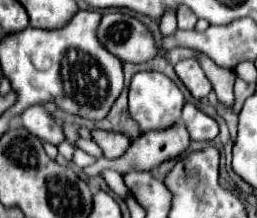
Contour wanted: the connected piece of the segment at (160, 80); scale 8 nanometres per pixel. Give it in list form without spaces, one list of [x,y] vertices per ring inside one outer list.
[[[149,70],[149,72],[135,72],[129,84],[129,112],[131,118],[139,122],[141,130],[163,130],[181,120],[181,108],[183,108],[183,94],[181,90],[161,72]]]

